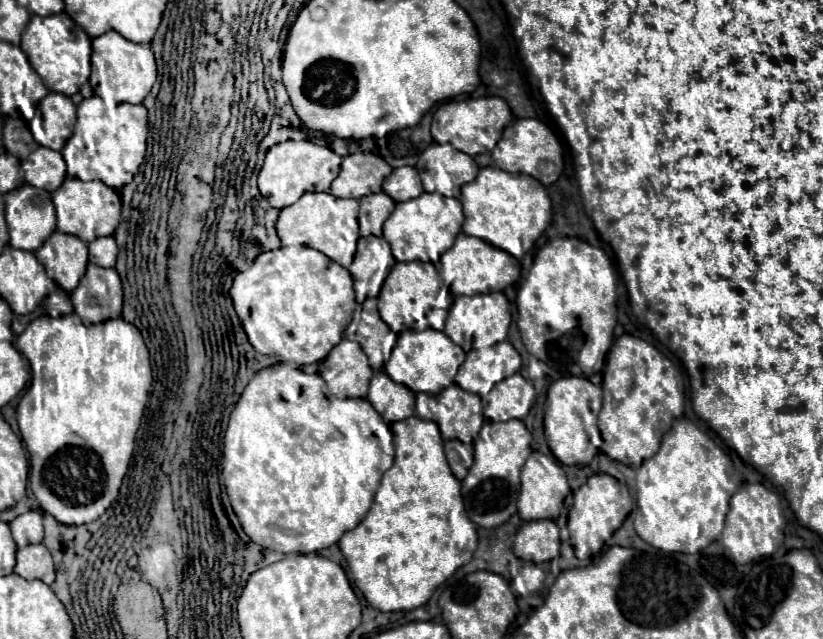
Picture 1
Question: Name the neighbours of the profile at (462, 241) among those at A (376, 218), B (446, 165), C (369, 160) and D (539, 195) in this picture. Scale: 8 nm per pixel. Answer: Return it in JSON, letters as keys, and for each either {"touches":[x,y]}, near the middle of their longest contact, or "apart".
{"A":"apart","B":"apart","C":"apart","D":{"touches":[488,243]}}

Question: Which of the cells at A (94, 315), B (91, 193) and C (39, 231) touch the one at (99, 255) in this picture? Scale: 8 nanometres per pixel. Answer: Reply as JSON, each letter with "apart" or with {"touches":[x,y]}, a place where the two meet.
{"A":{"touches":[100,265]},"B":{"touches":[99,237]},"C":"apart"}

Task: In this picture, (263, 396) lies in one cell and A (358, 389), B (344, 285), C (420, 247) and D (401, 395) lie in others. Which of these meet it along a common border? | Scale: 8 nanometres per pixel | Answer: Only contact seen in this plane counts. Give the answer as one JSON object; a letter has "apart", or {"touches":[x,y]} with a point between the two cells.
{"A":{"touches":[331,389]},"B":{"touches":[296,365]},"C":"apart","D":{"touches":[377,412]}}

